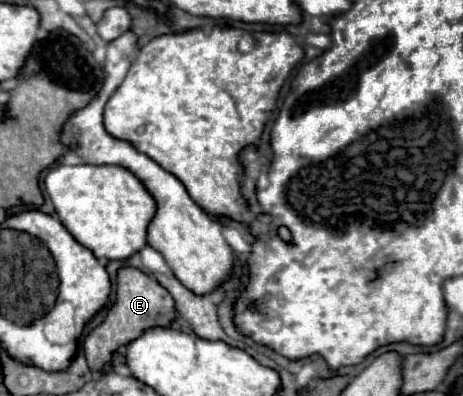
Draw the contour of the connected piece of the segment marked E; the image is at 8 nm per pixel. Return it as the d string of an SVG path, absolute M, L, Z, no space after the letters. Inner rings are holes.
M124 266L118 270L118 288L116 288L116 302L110 306L104 322L96 326L88 336L84 338L84 354L92 368L102 368L108 364L112 352L116 352L118 346L128 344L130 340L138 338L146 328L152 326L170 326L176 318L174 300L168 294L166 288L158 284L158 280L150 278L138 268Z

